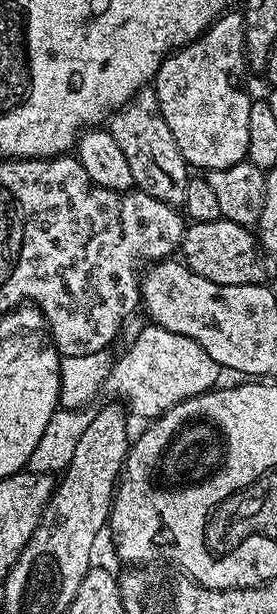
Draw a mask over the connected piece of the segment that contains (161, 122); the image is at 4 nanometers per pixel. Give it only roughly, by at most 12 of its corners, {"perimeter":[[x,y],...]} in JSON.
{"perimeter":[[154,89],[107,128],[138,191],[171,206],[189,167]]}

